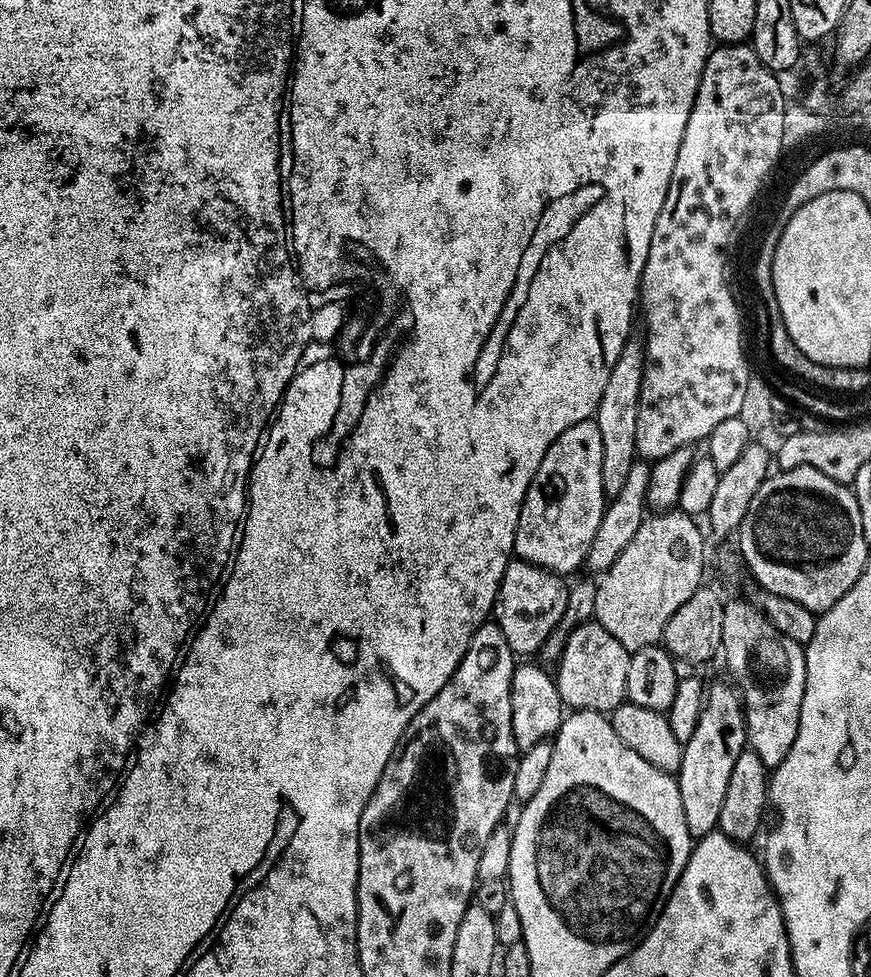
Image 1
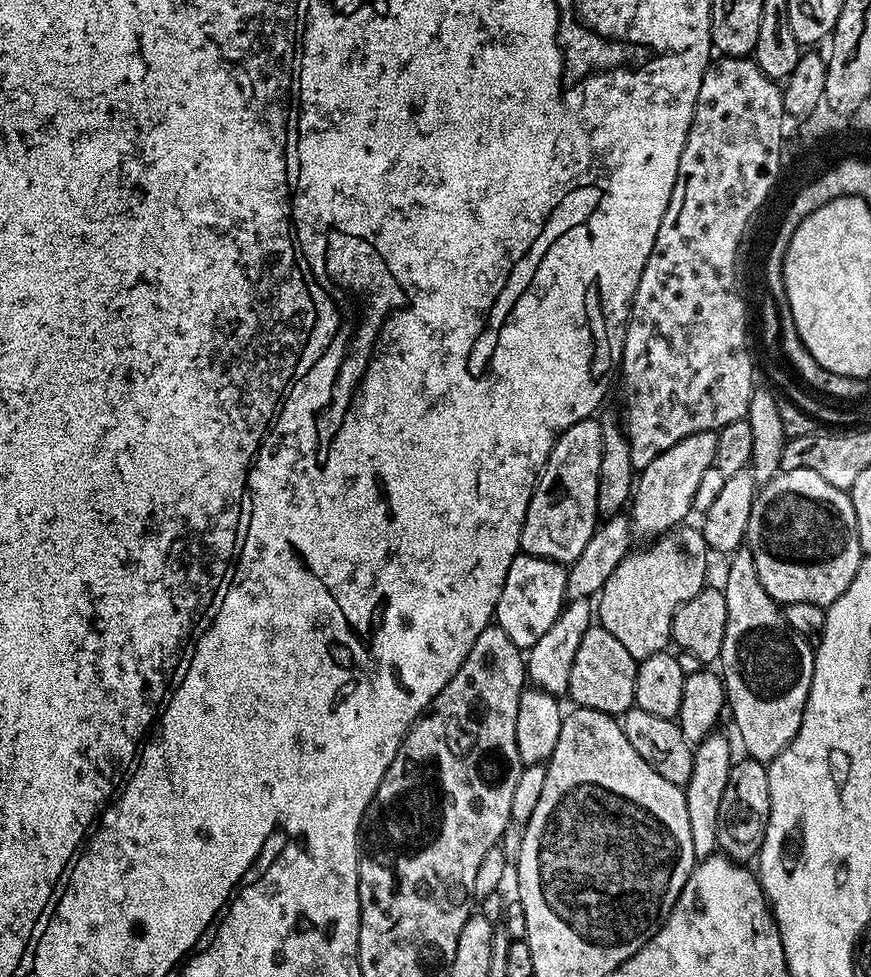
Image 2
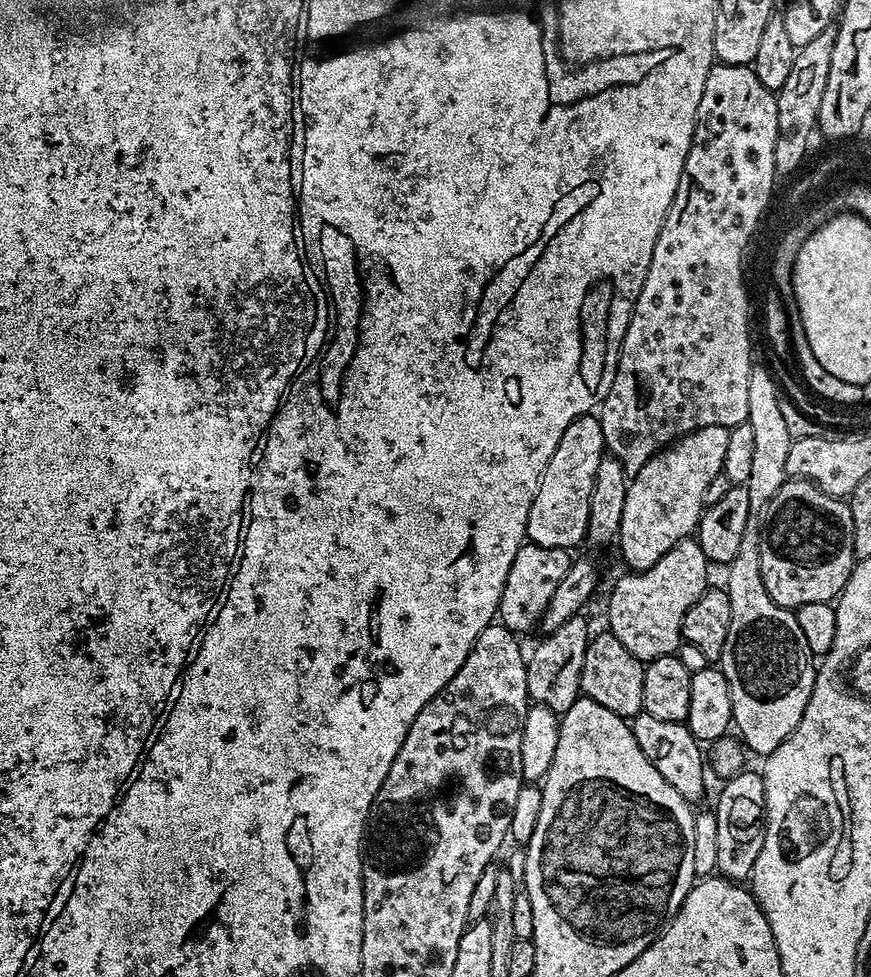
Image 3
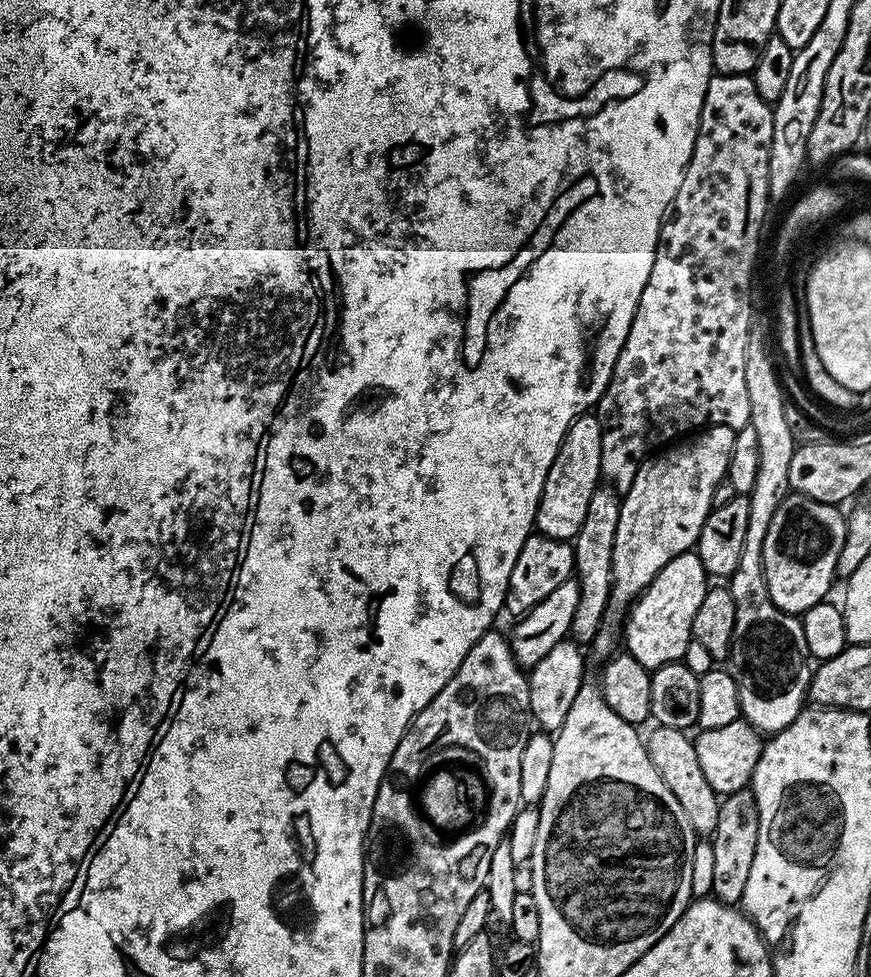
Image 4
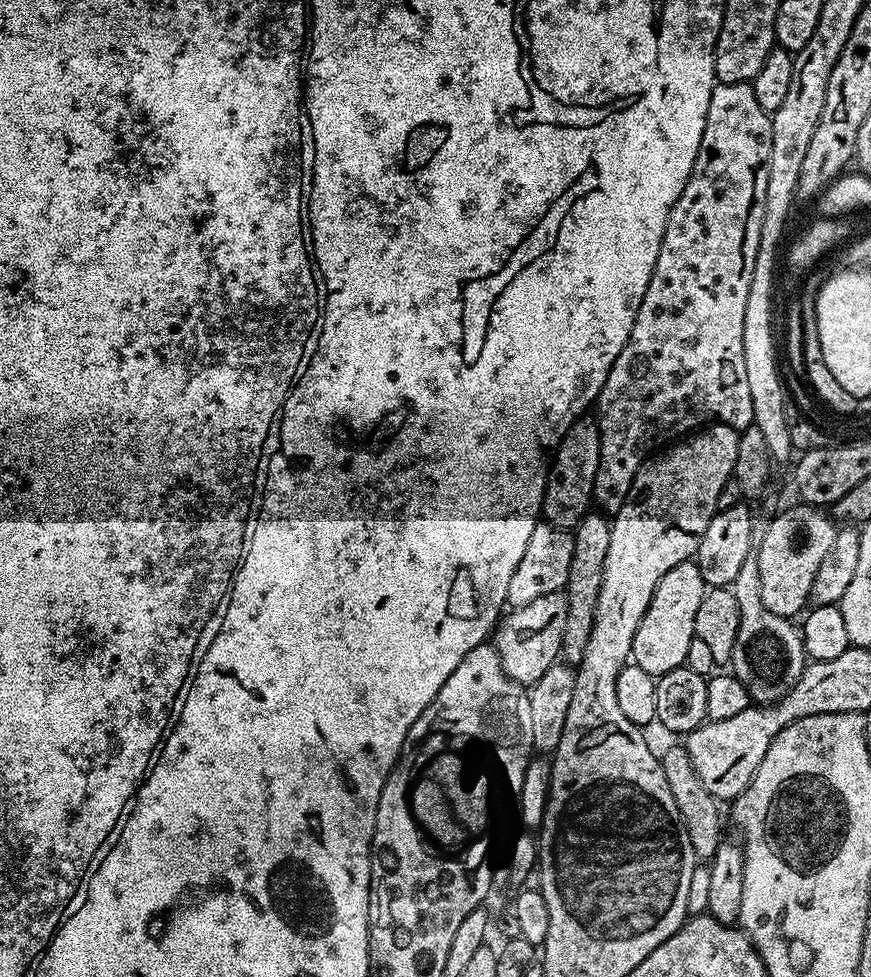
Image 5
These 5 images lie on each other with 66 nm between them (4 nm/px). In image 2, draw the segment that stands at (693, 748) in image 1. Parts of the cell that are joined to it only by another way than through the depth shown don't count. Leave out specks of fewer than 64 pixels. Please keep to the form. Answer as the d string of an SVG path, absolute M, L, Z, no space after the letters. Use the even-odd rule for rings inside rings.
M717 730L708 736L701 744L695 745L692 757L694 770L690 774L684 788L686 798L686 814L690 814L690 838L694 842L694 854L697 861L708 856L717 855L718 849L718 805L722 802L722 790L726 790L726 778L734 763L732 744Z

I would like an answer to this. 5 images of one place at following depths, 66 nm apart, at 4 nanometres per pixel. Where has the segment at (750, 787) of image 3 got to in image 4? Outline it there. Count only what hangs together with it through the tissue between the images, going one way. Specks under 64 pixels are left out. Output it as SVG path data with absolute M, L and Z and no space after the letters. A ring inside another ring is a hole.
M751 787L738 789L725 795L718 810L718 826L711 834L714 850L714 886L712 896L724 904L739 905L744 898L746 882L750 879L750 866L758 844L758 806Z

